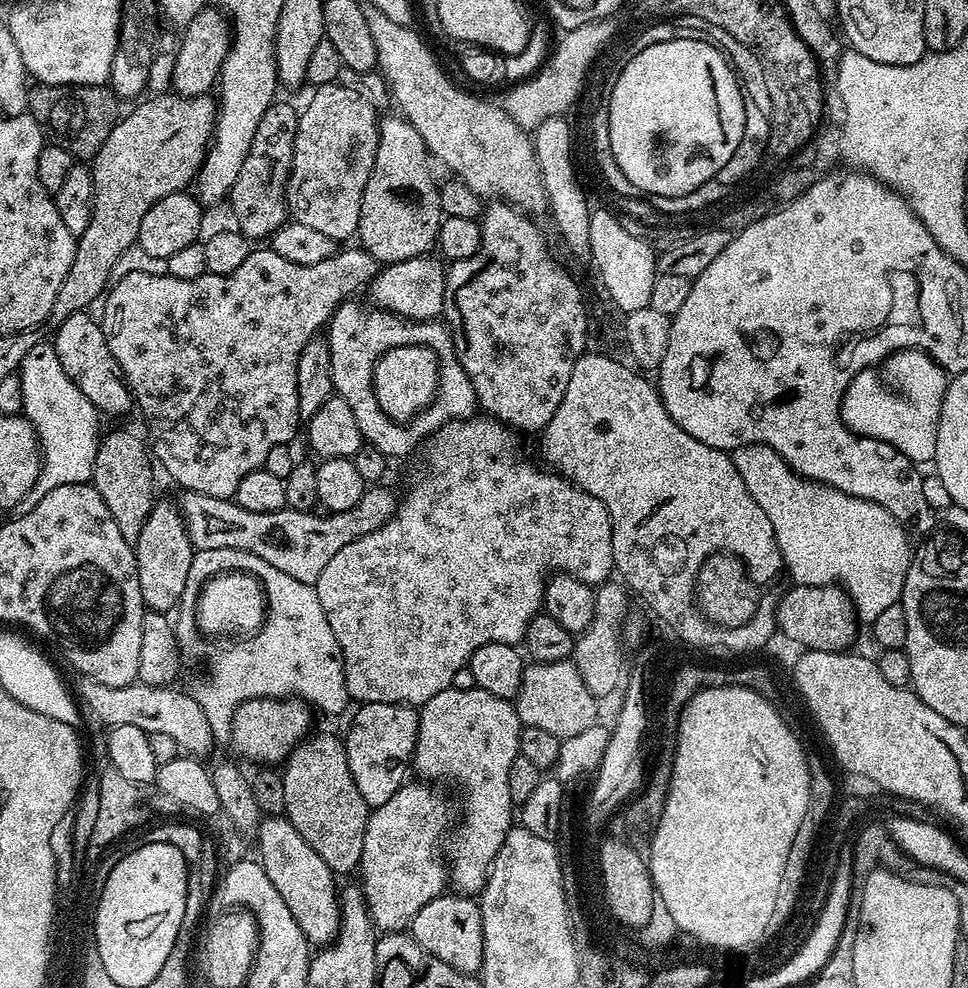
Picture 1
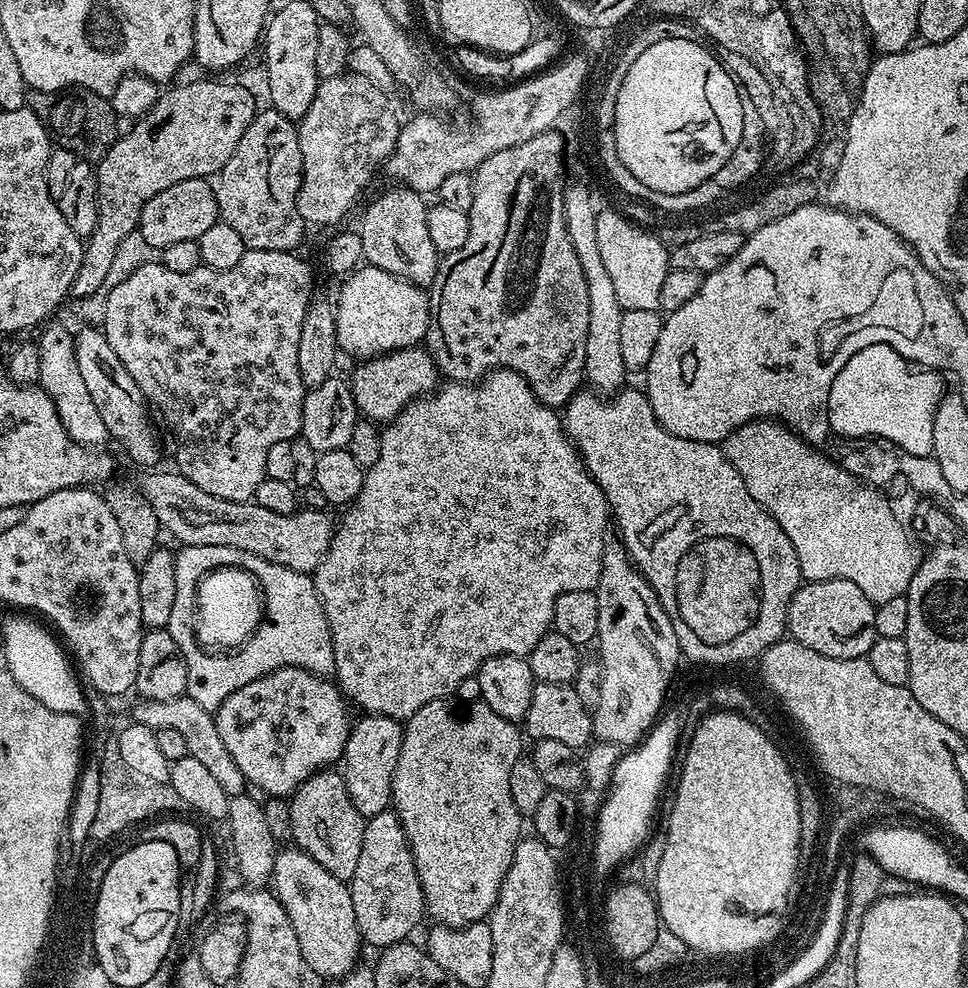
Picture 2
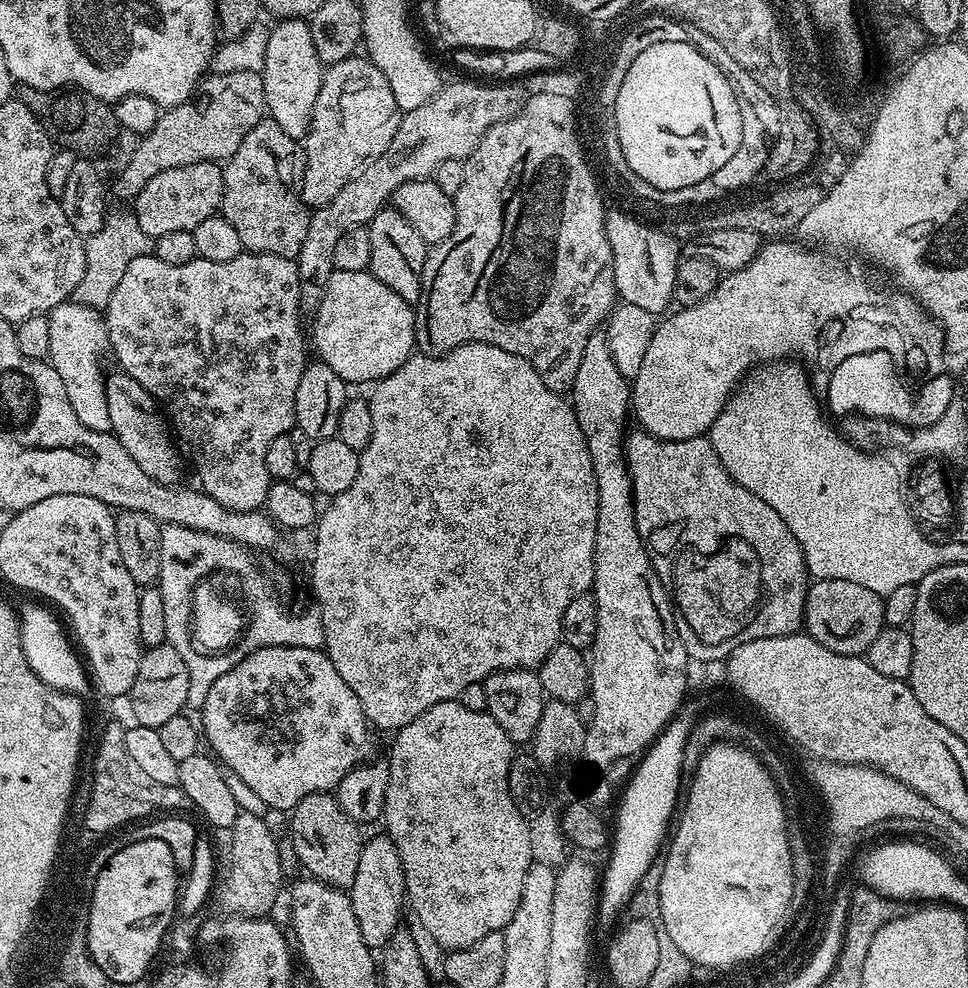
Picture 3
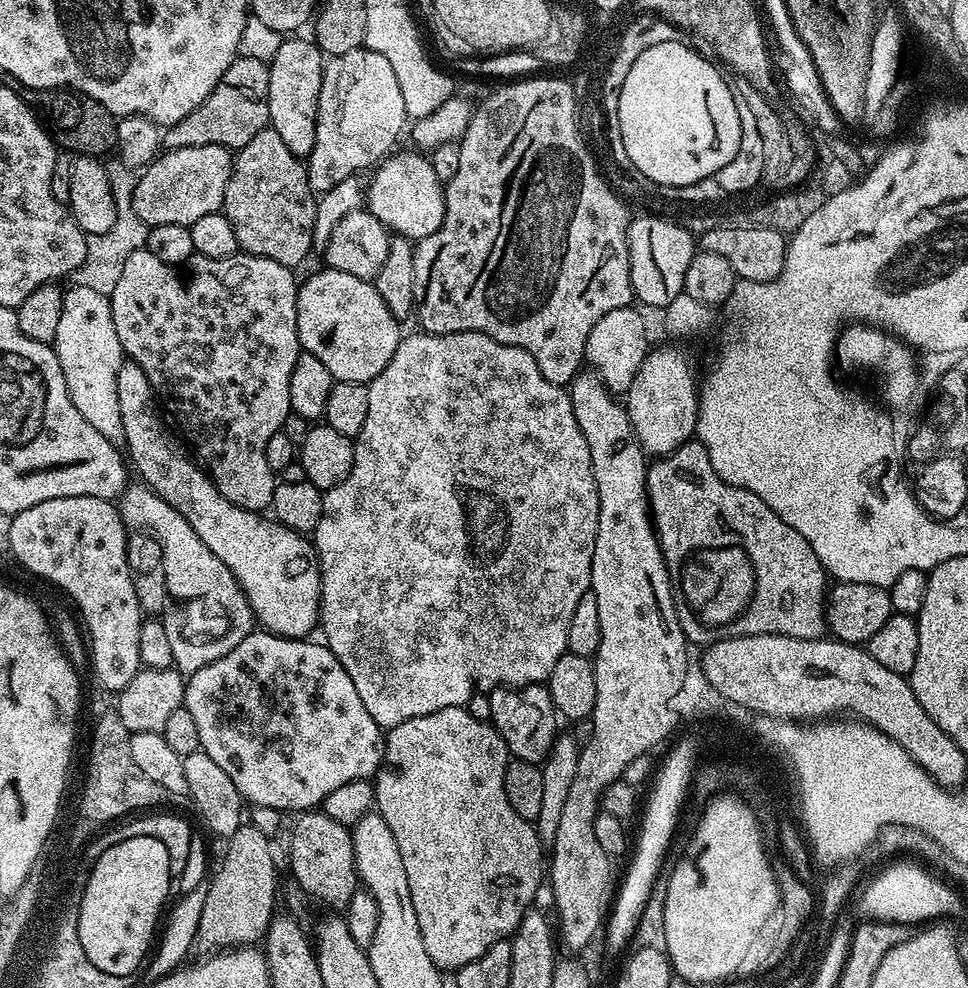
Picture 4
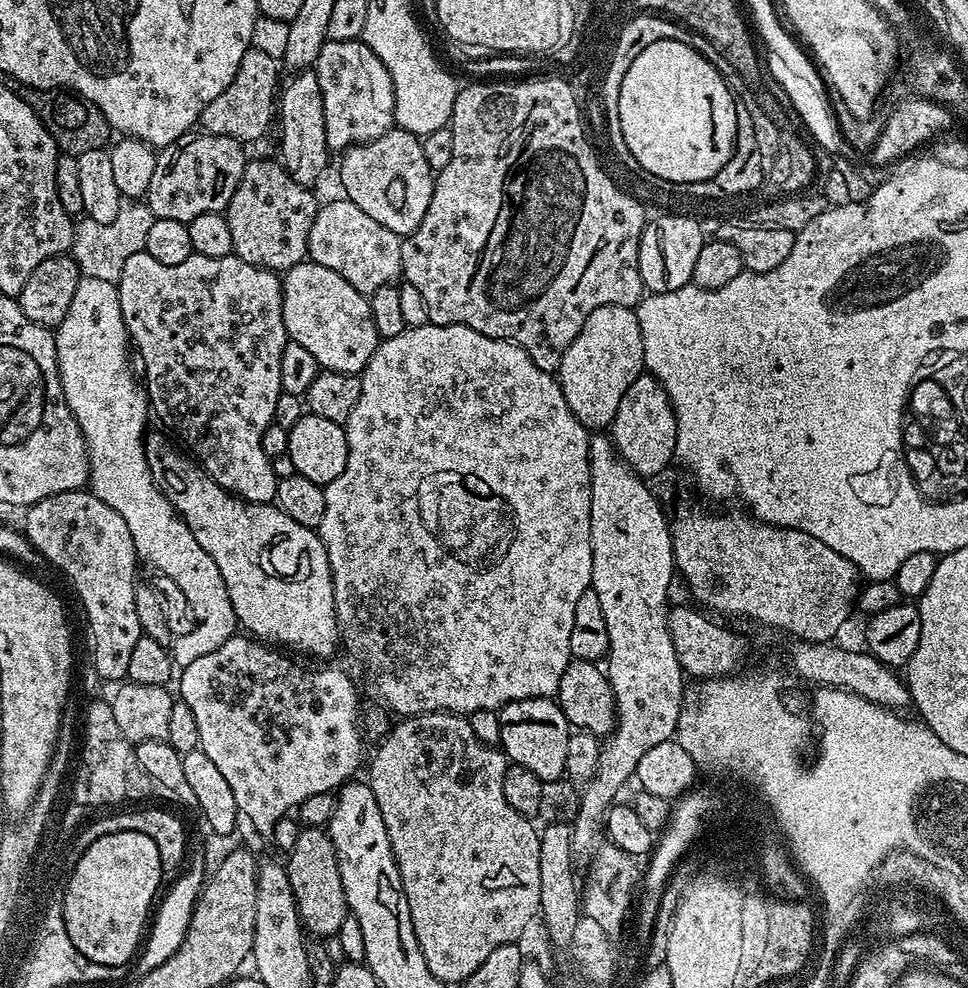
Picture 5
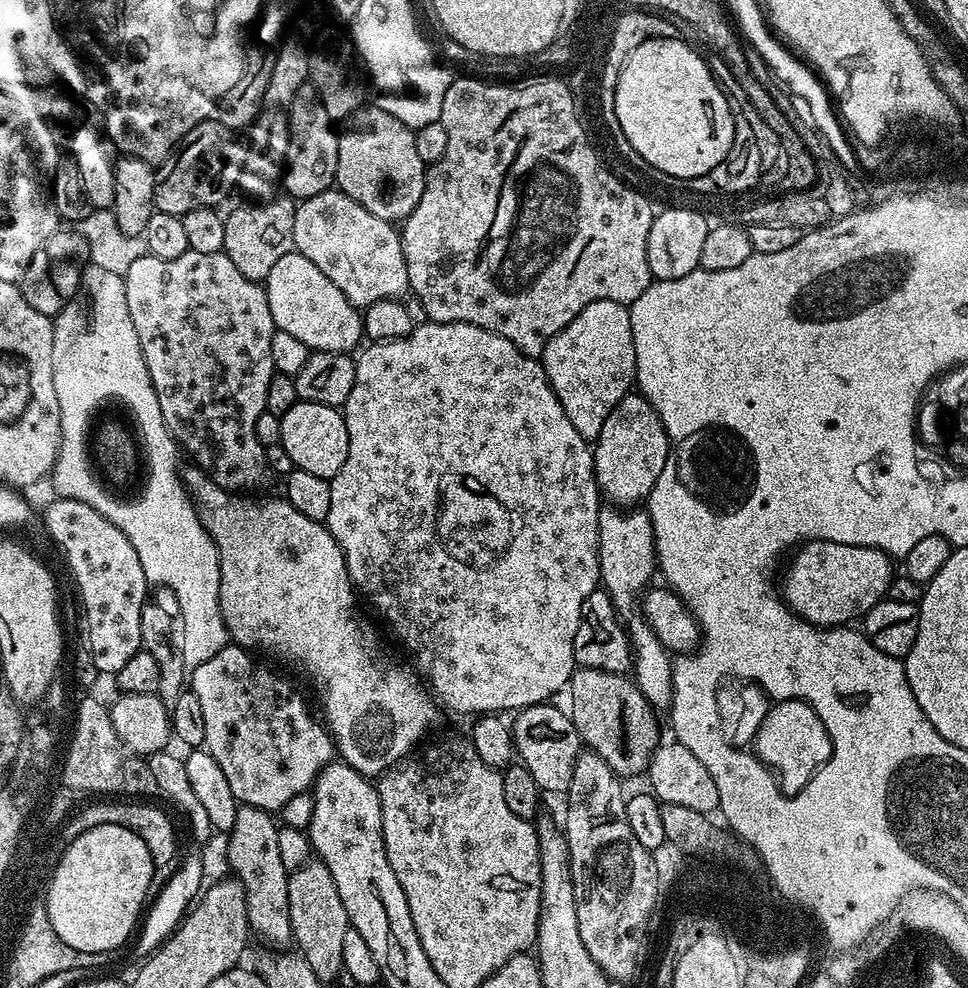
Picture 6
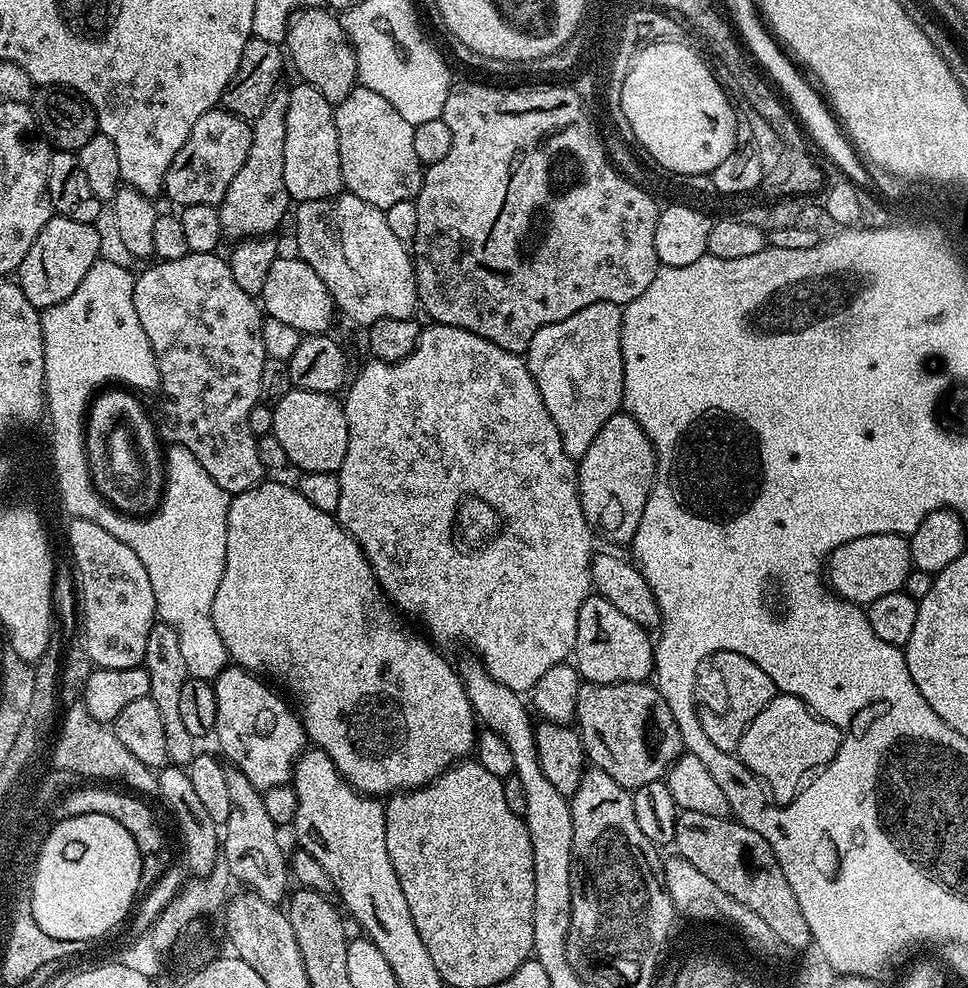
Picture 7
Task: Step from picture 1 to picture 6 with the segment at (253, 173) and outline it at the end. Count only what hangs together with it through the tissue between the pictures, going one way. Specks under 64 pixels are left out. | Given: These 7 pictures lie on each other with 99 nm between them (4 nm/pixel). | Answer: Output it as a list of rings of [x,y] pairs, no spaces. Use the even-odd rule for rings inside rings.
[[[280,194],[263,202],[244,202],[241,208],[224,216],[226,226],[226,242],[224,252],[234,262],[234,266],[246,278],[262,282],[270,274],[270,270],[286,254],[294,251],[294,222],[297,201],[287,195]]]

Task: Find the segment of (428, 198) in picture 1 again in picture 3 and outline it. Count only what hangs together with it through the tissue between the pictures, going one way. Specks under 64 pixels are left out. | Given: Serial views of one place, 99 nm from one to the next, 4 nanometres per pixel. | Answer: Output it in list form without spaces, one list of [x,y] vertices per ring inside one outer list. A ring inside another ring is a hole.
[[[391,206],[380,209],[378,214],[366,226],[370,238],[370,262],[367,271],[372,273],[382,286],[390,286],[398,298],[402,298],[410,305],[420,302],[422,290],[422,266],[428,257],[429,245],[425,244],[422,234],[402,218],[402,214]]]

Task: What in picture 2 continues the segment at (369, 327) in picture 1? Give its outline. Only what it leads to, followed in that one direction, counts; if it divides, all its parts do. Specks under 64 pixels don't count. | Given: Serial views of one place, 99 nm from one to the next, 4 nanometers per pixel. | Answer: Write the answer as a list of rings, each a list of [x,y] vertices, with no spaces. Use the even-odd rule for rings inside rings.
[[[427,347],[400,348],[383,356],[364,358],[350,375],[357,409],[373,422],[387,422],[396,417],[405,405],[431,393],[438,384],[438,369]]]

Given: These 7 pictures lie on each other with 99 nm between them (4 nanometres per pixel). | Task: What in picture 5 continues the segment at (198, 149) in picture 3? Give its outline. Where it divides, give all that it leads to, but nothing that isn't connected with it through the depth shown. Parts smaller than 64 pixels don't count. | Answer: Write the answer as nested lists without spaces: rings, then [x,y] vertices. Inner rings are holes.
[[[248,48],[246,54],[242,54],[242,62],[238,66],[238,74],[234,74],[234,82],[230,82],[230,86],[226,86],[226,90],[222,90],[222,94],[218,94],[218,98],[214,98],[214,102],[210,102],[210,106],[206,106],[206,110],[202,110],[198,121],[199,127],[210,134],[234,138],[241,142],[262,139],[267,134],[268,127],[271,124],[273,127],[274,117],[278,112],[280,72],[282,73],[282,68],[276,58],[266,54],[263,50]]]

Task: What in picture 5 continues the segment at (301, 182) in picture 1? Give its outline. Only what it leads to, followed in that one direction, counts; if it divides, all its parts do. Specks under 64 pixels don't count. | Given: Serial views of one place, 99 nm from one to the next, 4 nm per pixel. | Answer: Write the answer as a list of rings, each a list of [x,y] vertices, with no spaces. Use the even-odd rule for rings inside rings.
[[[328,40],[318,54],[314,71],[322,86],[322,110],[326,118],[326,142],[333,153],[340,154],[356,144],[369,144],[393,127],[394,86],[382,58],[359,40]]]

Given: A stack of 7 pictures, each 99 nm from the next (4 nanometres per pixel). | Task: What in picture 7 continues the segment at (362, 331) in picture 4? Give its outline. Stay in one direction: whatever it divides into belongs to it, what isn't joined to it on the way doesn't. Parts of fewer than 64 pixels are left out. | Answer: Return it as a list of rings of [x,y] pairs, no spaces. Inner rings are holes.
[[[277,255],[274,262],[270,262],[270,270],[266,273],[266,282],[262,285],[258,300],[263,311],[268,316],[278,318],[278,322],[286,322],[286,326],[294,326],[302,334],[324,334],[329,331],[332,319],[338,316],[338,309],[332,302],[330,290],[326,290],[326,282],[314,274],[314,270],[307,262],[300,259],[299,255],[292,256]]]

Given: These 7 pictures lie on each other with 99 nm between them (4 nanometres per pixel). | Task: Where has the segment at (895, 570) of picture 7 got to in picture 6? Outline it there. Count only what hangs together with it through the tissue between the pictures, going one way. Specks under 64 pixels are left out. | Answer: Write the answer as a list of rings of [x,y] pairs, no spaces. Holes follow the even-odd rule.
[[[810,540],[801,543],[794,555],[784,572],[782,599],[800,619],[817,628],[848,626],[859,621],[878,601],[887,597],[894,579],[893,557],[868,542],[843,544]]]

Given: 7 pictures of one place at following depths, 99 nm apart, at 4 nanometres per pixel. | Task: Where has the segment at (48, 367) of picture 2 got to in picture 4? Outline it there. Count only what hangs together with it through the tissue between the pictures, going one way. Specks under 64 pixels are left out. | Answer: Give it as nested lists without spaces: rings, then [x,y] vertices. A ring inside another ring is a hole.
[[[76,284],[64,292],[62,319],[54,341],[56,357],[66,378],[72,404],[78,406],[78,414],[110,441],[116,442],[124,435],[122,418],[118,410],[118,370],[126,357],[118,342],[118,330],[114,330],[114,314],[109,297],[98,290],[86,290]]]

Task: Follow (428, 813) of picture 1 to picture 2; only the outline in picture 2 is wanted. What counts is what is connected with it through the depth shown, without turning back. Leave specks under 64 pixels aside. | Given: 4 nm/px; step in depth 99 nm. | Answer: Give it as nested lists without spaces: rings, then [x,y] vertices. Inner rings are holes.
[[[389,810],[367,817],[362,834],[362,858],[358,858],[350,887],[360,939],[365,945],[373,944],[376,950],[405,943],[420,919],[425,919],[424,895],[412,861],[412,847],[395,812]]]

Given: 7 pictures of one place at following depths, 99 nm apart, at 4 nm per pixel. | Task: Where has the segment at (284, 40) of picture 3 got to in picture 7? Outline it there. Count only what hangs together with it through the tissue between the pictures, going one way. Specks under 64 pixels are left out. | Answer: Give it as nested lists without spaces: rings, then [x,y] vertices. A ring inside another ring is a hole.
[[[300,82],[288,93],[286,110],[286,190],[293,201],[321,200],[340,195],[344,188],[342,166],[338,154],[338,130],[334,106],[314,90]]]

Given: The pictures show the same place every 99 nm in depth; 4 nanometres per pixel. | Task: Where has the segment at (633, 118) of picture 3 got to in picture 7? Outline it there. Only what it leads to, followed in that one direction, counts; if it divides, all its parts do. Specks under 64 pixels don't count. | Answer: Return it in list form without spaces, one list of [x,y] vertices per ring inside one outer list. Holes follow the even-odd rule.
[[[676,38],[645,43],[631,57],[622,84],[622,112],[629,119],[638,143],[651,154],[654,161],[678,174],[711,173],[737,149],[737,125],[732,103],[730,96],[724,93],[723,86],[716,81],[715,74],[704,65],[703,58],[690,45],[679,44]]]

